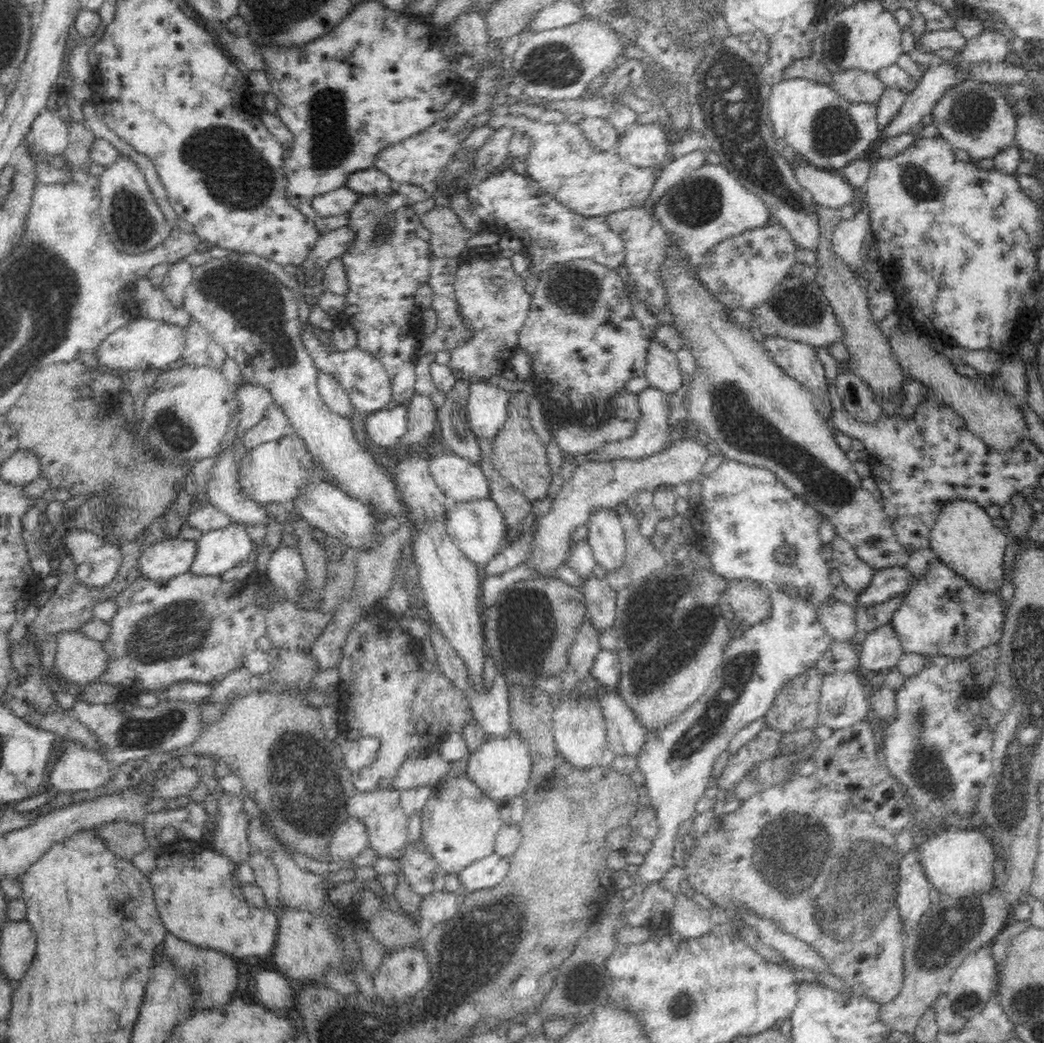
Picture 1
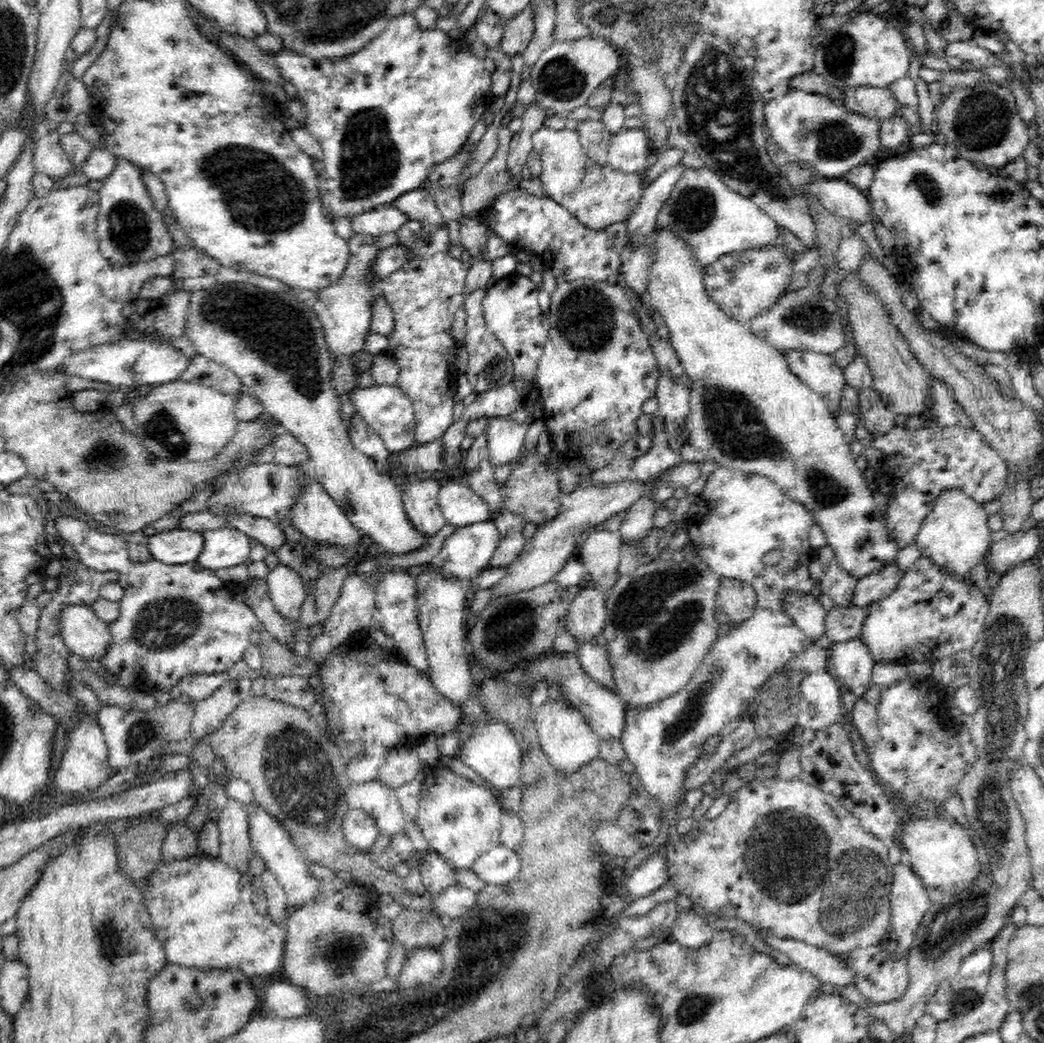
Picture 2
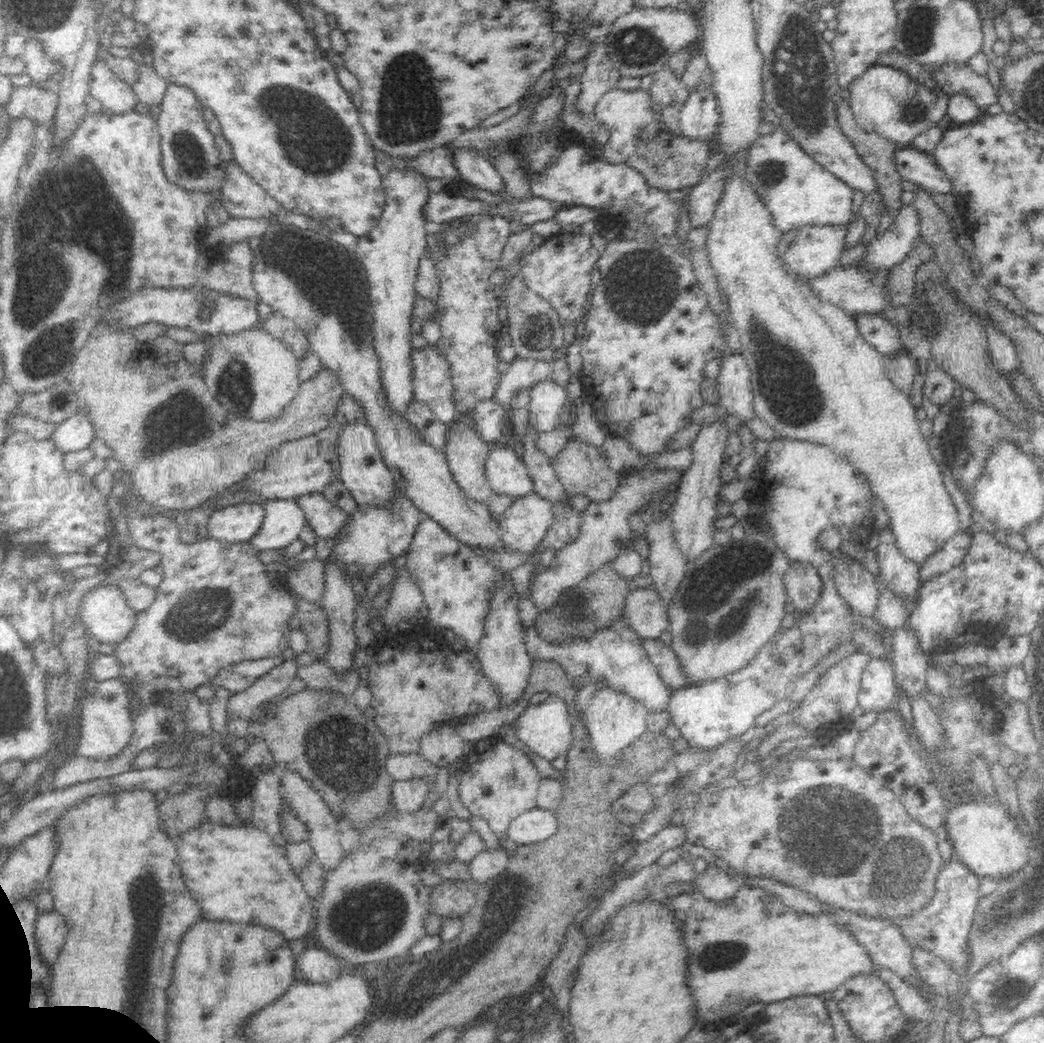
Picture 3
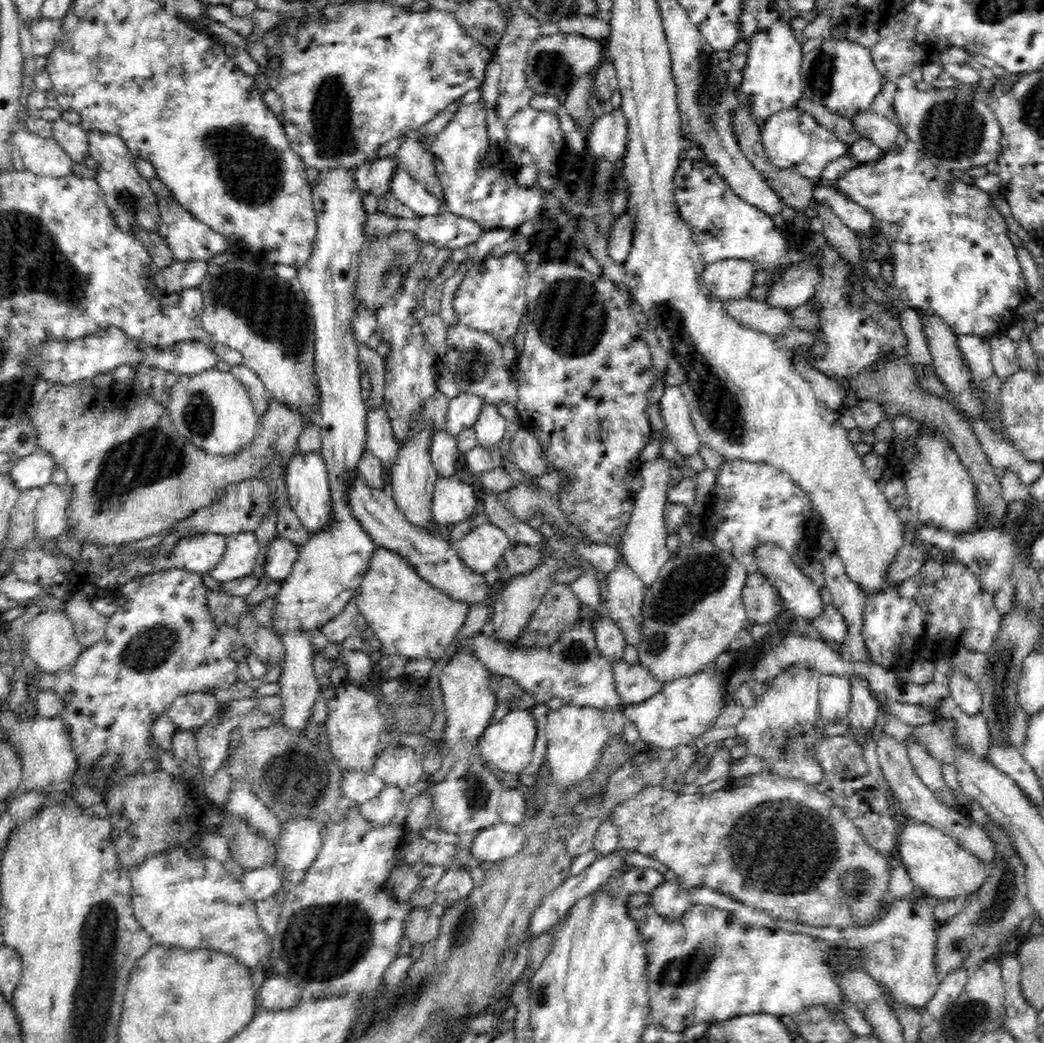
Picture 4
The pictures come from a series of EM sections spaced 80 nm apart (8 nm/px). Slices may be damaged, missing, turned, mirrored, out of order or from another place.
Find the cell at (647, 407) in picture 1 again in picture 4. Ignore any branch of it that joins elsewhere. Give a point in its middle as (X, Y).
(644, 547)

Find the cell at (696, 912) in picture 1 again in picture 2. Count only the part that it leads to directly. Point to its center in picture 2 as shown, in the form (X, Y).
(692, 931)

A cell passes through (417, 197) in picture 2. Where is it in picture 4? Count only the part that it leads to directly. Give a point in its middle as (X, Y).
(410, 192)

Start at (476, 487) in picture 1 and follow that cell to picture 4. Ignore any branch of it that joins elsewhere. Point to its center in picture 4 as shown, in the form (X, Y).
(454, 500)

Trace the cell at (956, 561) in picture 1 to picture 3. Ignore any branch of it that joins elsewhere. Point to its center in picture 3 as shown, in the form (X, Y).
(1010, 490)

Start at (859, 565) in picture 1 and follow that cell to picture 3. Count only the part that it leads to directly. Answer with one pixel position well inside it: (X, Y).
(903, 578)

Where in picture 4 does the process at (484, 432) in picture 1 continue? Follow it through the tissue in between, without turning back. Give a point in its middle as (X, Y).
(489, 427)

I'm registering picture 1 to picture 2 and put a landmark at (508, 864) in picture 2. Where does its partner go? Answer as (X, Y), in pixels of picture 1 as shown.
(500, 871)

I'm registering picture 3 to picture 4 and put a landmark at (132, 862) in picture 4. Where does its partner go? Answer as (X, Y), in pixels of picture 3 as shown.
(179, 828)

